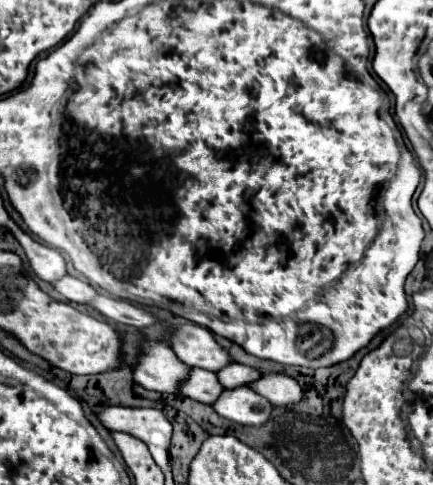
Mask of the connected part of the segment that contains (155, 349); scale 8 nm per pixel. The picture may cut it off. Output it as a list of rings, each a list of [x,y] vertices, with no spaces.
[[[148,341],[140,363],[134,369],[134,381],[150,391],[178,395],[180,385],[186,383],[190,371],[192,367],[184,365],[184,361],[180,361],[168,345]]]

